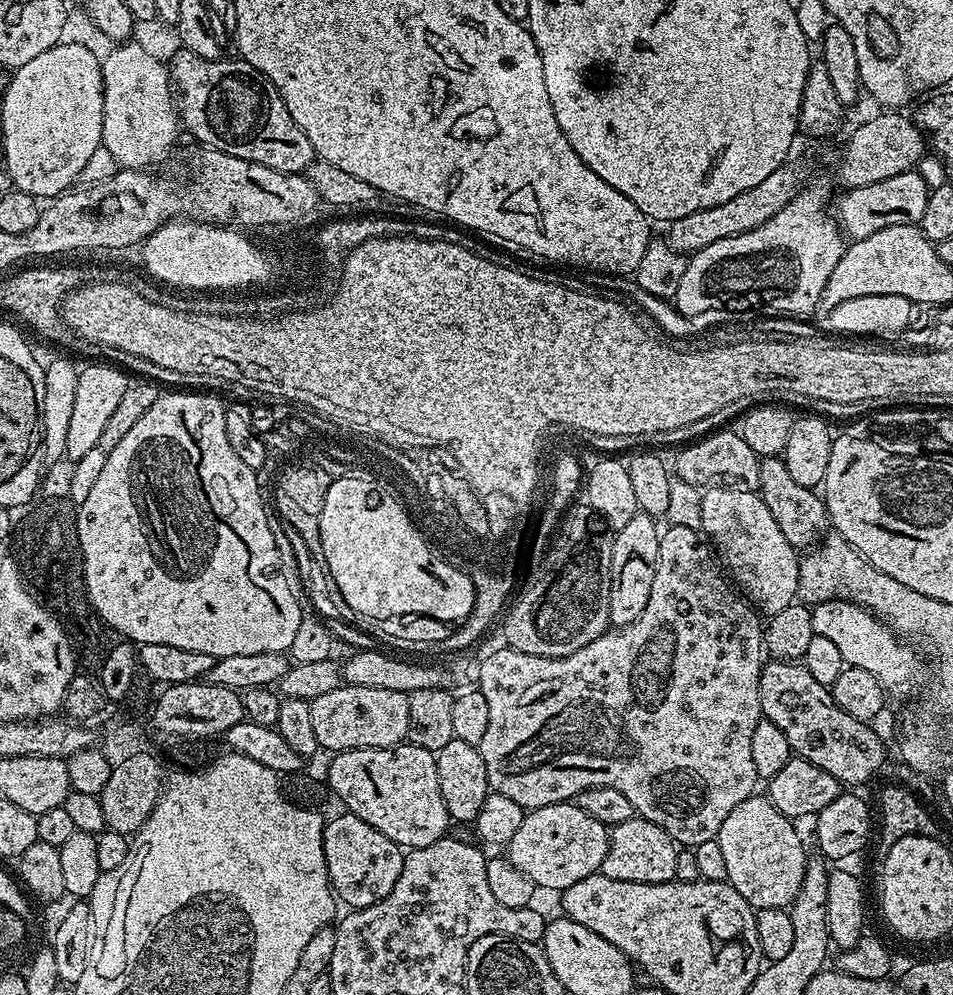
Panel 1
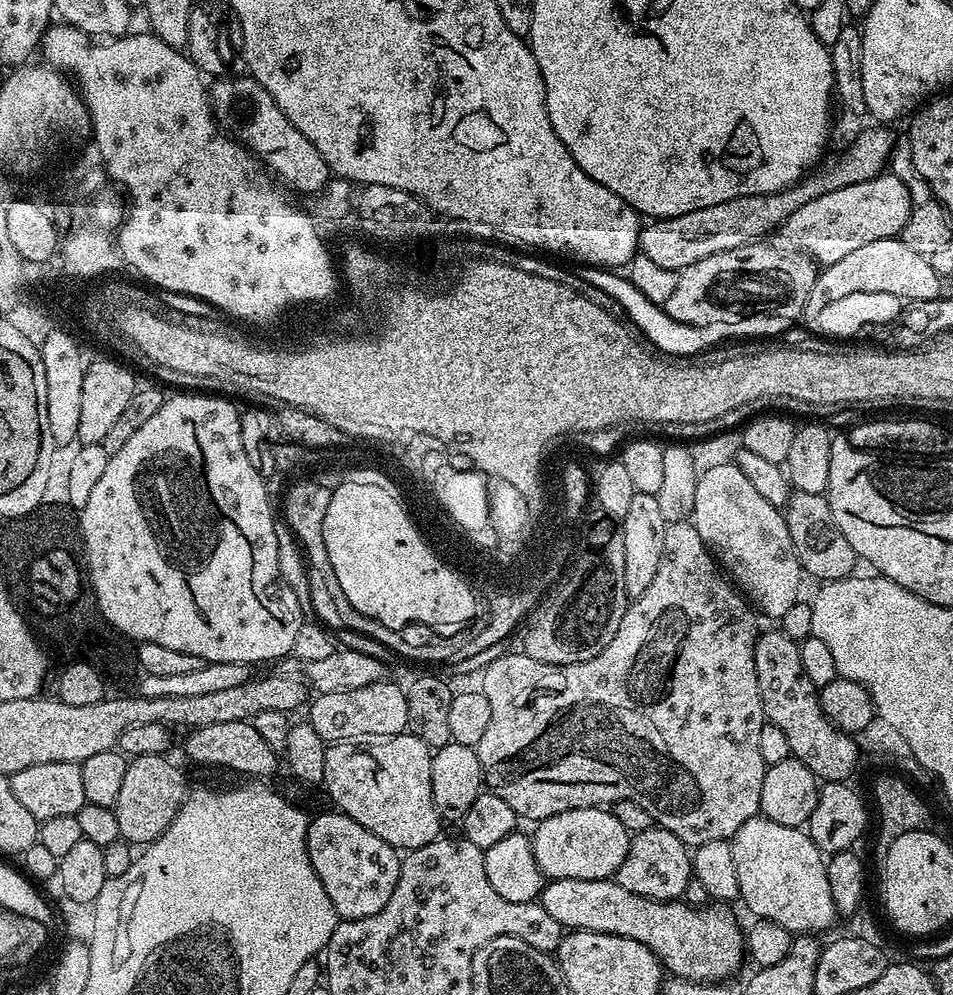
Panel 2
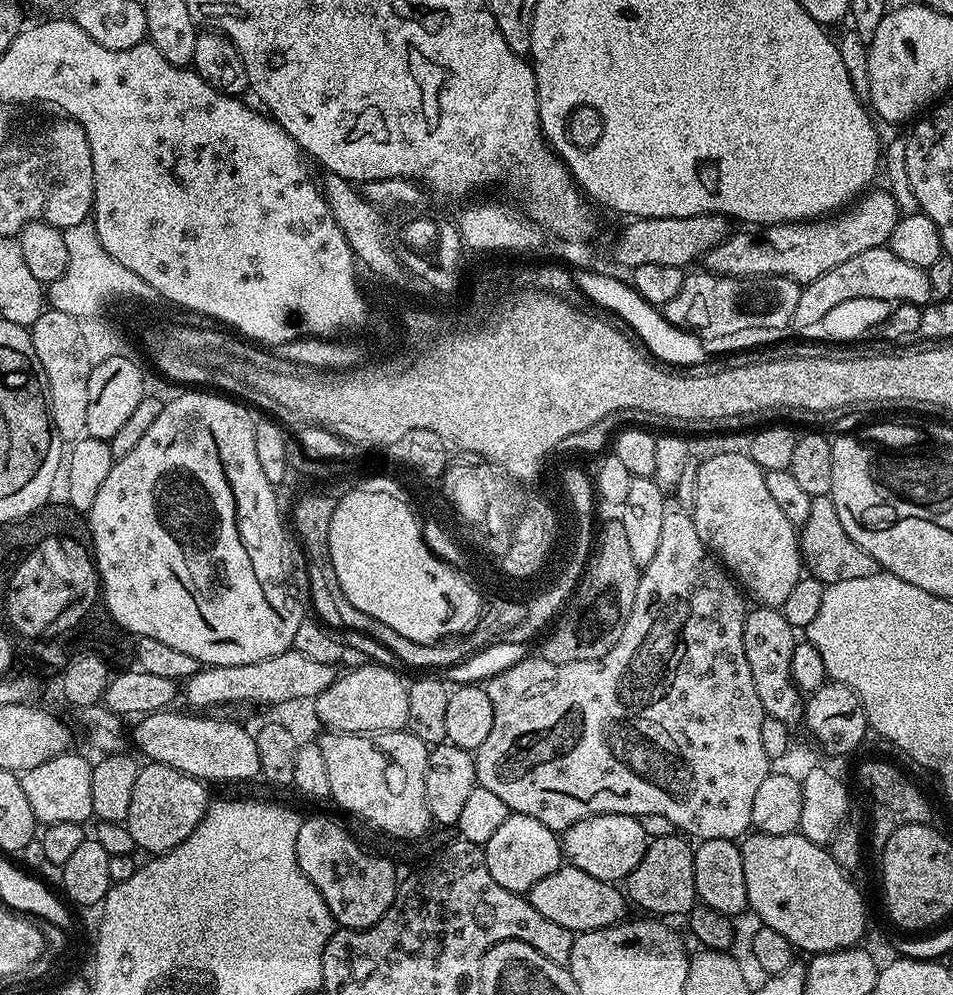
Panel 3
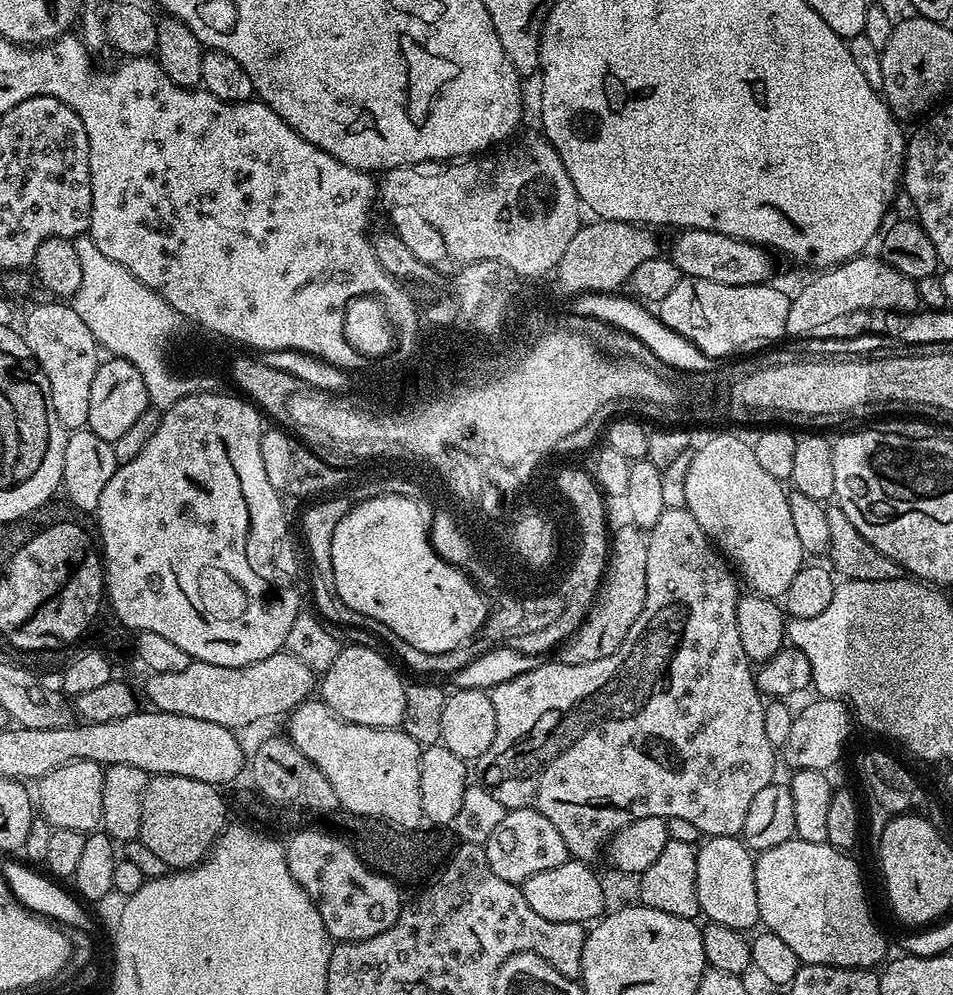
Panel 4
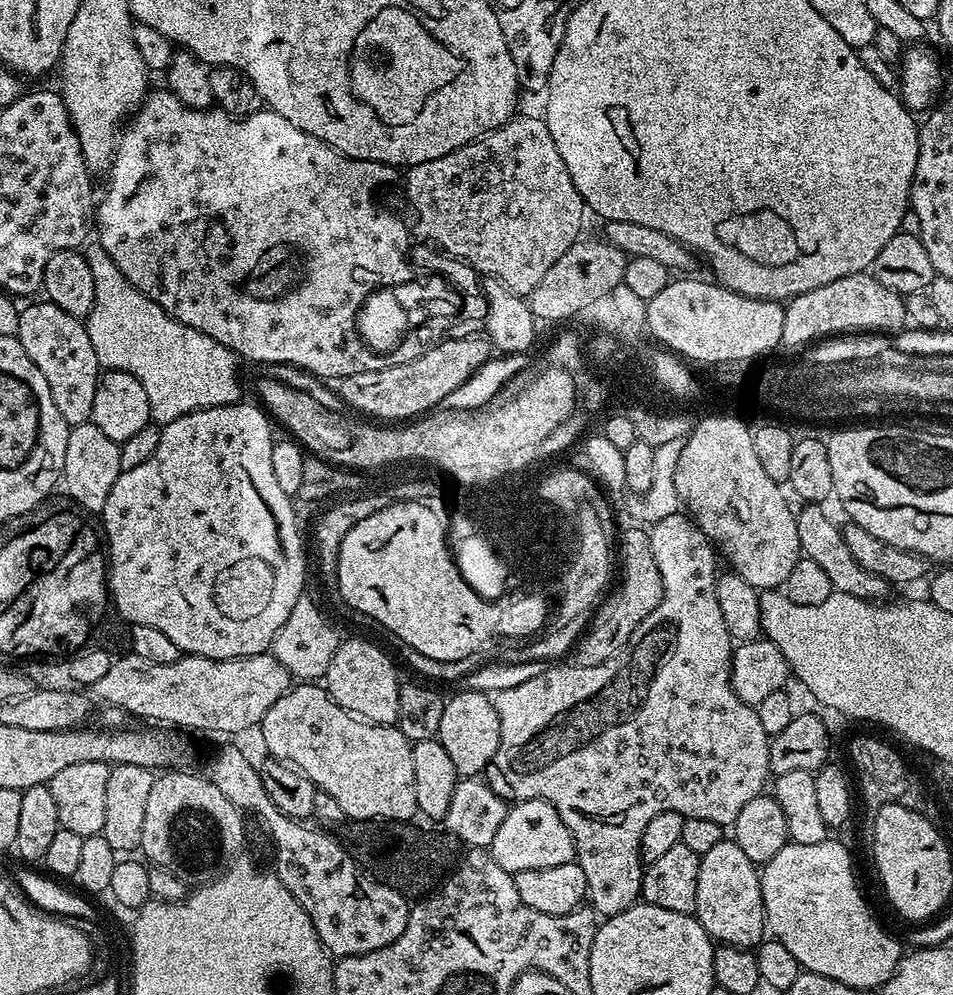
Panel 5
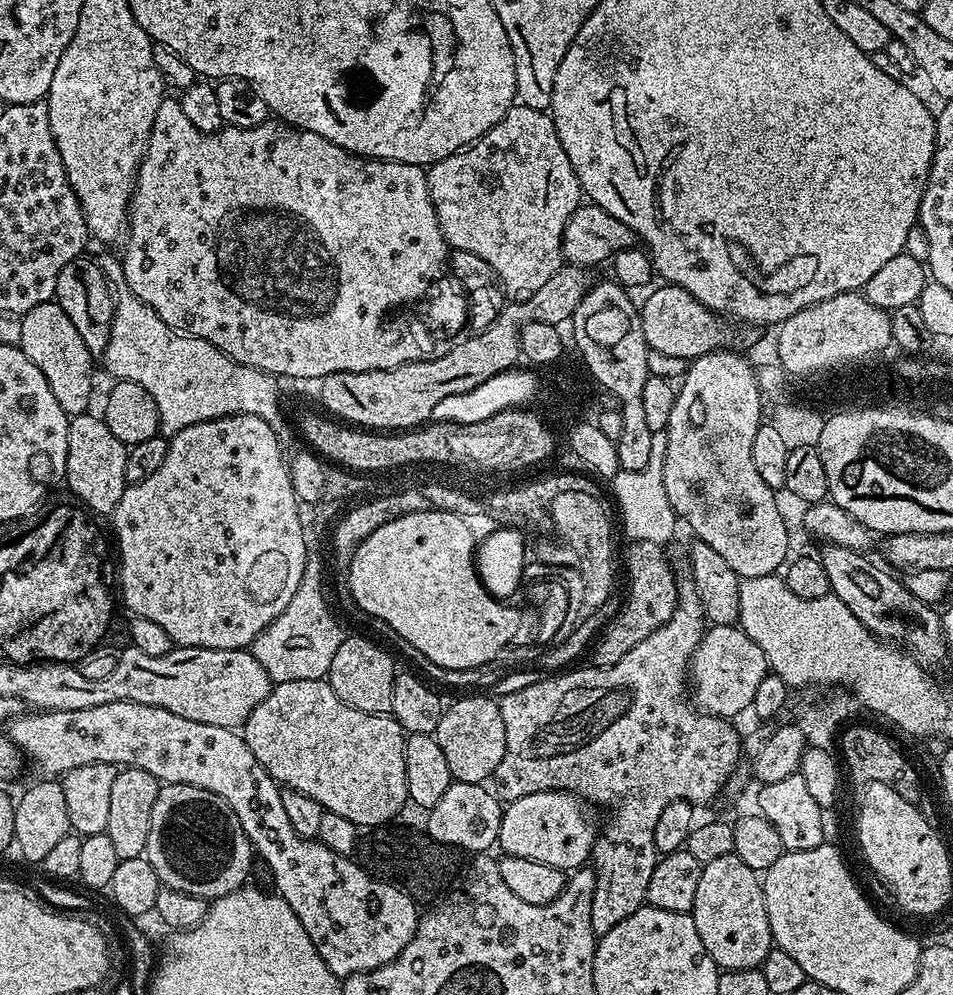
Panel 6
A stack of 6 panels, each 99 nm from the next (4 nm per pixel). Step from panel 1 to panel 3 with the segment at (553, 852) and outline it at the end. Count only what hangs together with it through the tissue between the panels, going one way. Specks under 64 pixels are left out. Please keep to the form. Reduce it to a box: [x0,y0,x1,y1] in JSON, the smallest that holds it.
[562,814,650,882]

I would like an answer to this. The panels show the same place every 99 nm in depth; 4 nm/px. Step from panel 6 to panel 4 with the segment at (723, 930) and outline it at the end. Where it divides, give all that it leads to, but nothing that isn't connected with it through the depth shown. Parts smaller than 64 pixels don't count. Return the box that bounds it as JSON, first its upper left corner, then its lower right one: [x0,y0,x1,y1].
[696,836,760,933]

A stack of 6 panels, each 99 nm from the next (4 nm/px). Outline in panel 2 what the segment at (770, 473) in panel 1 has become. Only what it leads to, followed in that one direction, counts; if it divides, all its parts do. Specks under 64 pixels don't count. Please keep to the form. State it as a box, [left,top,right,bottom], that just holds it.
[783,491,858,582]

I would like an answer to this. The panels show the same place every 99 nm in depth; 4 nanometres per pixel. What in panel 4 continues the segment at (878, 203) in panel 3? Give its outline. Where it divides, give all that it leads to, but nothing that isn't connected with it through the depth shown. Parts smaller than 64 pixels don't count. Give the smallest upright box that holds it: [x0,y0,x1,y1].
[670,228,772,286]

